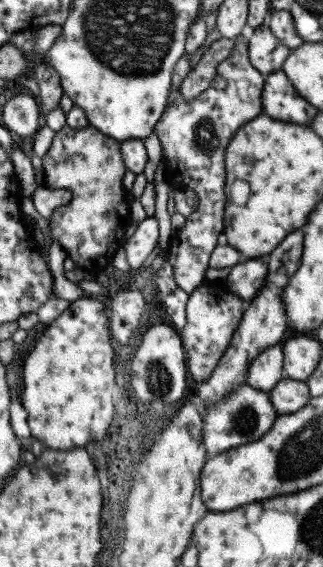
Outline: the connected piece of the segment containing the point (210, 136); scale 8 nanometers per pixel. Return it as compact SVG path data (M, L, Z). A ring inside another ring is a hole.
M241 34L220 64L215 76L197 97L185 101L179 91L172 101L166 102L164 112L154 125L161 150L165 154L164 175L174 172L181 175L182 187L192 189L198 197L195 211L185 218L184 225L174 232L174 239L167 250L167 260L172 269L176 287L190 294L193 288L205 281L203 273L208 268L208 257L217 245L217 235L223 229L223 207L225 181L223 153L233 133L261 111L261 89L264 75L260 74L248 60L248 40Z

